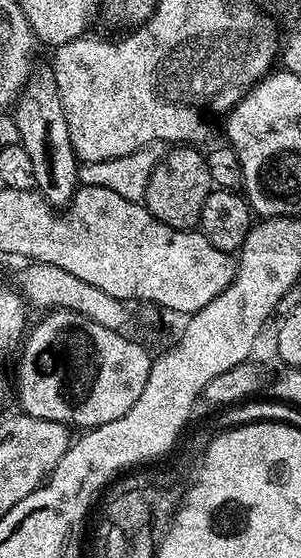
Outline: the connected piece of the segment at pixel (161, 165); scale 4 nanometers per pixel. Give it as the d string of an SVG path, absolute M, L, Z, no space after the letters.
M172 147L156 162L154 171L148 180L142 202L145 209L162 223L175 229L195 230L200 223L202 203L206 203L208 194L214 186L210 171L204 162L205 154L196 147Z

